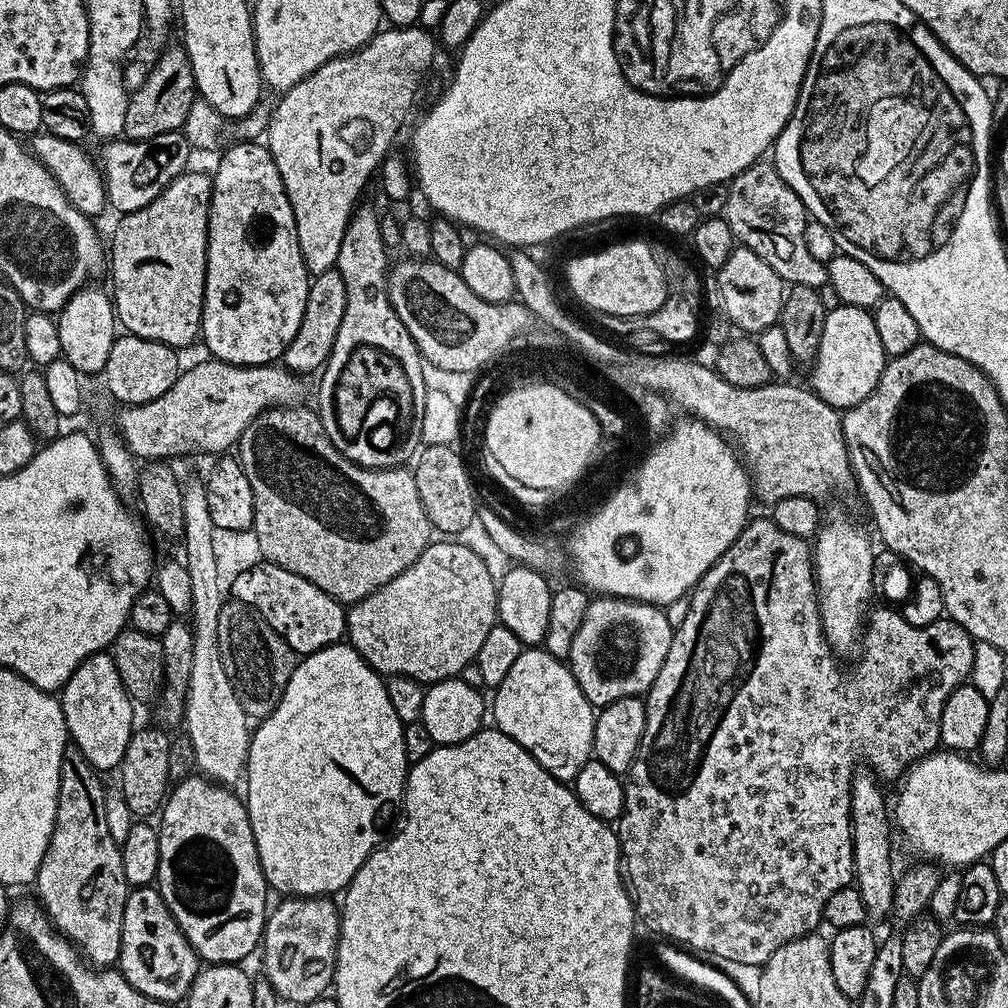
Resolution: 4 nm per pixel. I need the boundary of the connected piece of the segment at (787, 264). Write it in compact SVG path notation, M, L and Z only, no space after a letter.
M757 162L745 172L739 172L733 180L727 181L722 218L736 235L737 241L743 247L754 250L754 254L758 254L758 258L762 258L762 262L766 262L766 266L770 266L770 270L774 270L774 274L778 274L785 285L801 284L818 290L828 283L828 266L825 261L814 258L810 250L806 250L806 226L810 217L804 211L804 203L800 201L798 194L794 194L794 190L780 181L775 167L771 163L764 163Z

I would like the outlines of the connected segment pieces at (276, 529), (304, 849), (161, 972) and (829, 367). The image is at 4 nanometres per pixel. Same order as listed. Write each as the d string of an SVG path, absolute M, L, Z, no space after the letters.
M275 406L266 408L261 412L250 426L240 435L238 441L238 459L242 470L246 470L246 478L250 478L250 490L254 490L254 518L251 529L258 536L259 545L262 548L264 560L269 564L282 566L282 570L290 570L290 574L298 574L298 578L306 578L306 582L314 582L318 590L332 596L333 601L344 603L344 606L357 604L362 598L376 592L386 582L398 578L402 570L416 561L424 549L428 547L434 536L434 529L427 520L426 510L423 509L422 500L419 498L418 488L415 485L413 473L407 467L387 468L385 470L373 470L371 468L359 468L354 462L350 462L330 442L326 430L320 421L319 411L308 408L292 408L293 406Z
M333 642L329 648L323 648L317 652L303 657L297 663L290 678L286 682L286 690L278 702L278 706L269 716L263 717L260 724L255 725L250 736L248 745L248 763L246 765L246 784L248 780L248 817L250 826L254 830L254 842L258 850L260 865L264 871L264 877L269 889L273 893L284 892L285 897L294 896L328 896L329 894L343 893L351 884L354 874L368 860L368 855L375 852L378 847L376 841L376 815L380 812L383 804L391 800L399 801L404 795L410 759L408 752L404 749L404 724L384 689L385 681L379 672L370 667L365 660L358 655L355 648L347 642Z
M136 886L126 898L122 918L122 946L118 971L142 994L155 1000L183 1001L202 967L184 931L170 914L159 891L152 886Z
M841 304L838 310L827 313L825 318L820 348L810 368L810 387L831 408L847 410L872 393L884 372L885 363L882 341L878 338L878 330L874 330L872 312L866 308Z

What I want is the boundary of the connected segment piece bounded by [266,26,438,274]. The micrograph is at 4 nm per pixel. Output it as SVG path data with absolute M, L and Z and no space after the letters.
M392 26L387 30L377 32L355 52L336 56L314 70L314 74L302 78L302 82L283 93L276 108L271 109L266 147L278 166L282 186L294 210L298 250L302 250L304 265L312 274L336 267L338 250L342 250L342 238L346 234L352 209L361 199L360 191L367 186L372 171L383 162L384 155L387 154L400 123L407 118L408 111L416 100L416 91L436 56L438 40L431 31L419 26Z

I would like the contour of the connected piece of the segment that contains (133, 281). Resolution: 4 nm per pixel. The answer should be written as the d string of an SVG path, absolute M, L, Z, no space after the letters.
M186 170L174 182L170 182L170 186L166 186L166 190L162 190L162 194L158 194L158 198L154 198L154 202L150 202L150 206L146 206L142 210L123 213L119 217L120 221L117 222L116 229L112 232L112 252L110 248L110 264L112 260L110 299L116 310L119 327L125 333L141 336L154 342L162 342L177 350L183 350L195 338L197 341L202 332L204 318L204 275L206 274L206 254L208 253L208 207L212 201L212 176L209 173L192 171Z

